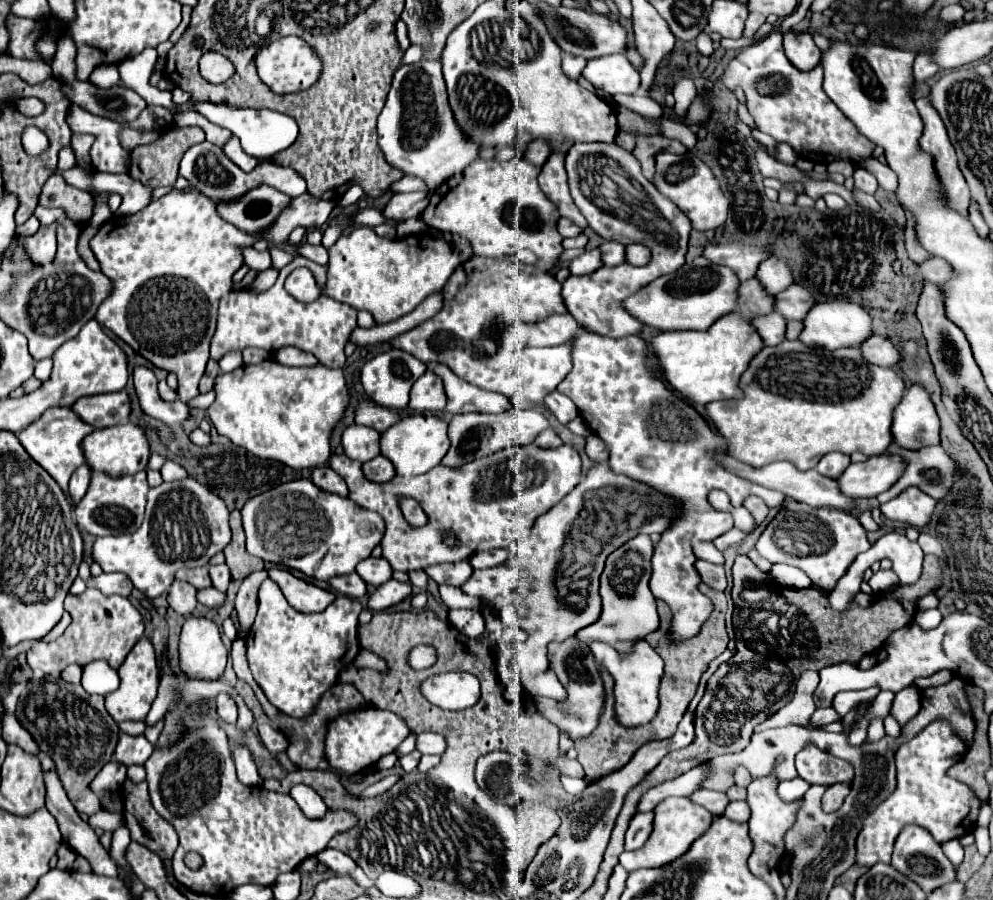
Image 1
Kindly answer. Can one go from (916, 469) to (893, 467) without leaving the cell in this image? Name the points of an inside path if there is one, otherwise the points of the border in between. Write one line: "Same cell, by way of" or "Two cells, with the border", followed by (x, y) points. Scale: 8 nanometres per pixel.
Two cells, with the border (878, 498), (878, 495), (890, 489), (902, 477), (907, 465), (902, 456), (899, 456), (897, 453), (887, 452)

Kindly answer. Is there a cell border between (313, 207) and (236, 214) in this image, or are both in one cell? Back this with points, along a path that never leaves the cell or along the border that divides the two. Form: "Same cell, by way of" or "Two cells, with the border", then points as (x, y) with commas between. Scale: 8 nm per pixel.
Two cells, with the border (261, 239), (261, 236), (278, 220), (278, 217), (284, 212), (284, 209), (287, 209), (290, 206), (290, 203), (292, 202), (293, 198)

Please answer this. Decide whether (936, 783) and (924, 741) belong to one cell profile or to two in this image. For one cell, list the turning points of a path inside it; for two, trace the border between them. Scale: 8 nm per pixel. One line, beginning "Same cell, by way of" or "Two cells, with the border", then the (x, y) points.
Same cell, by way of (933, 758)

